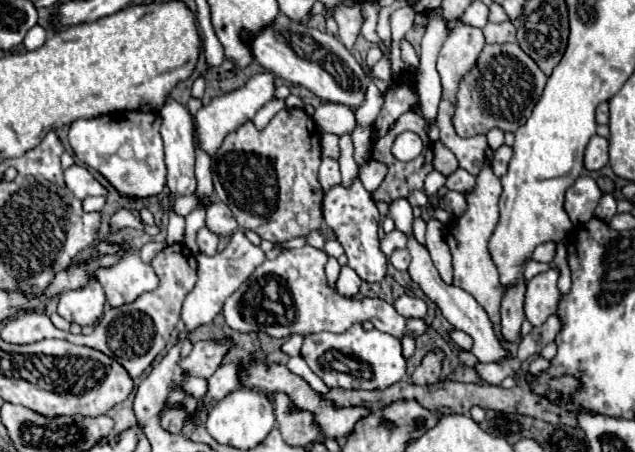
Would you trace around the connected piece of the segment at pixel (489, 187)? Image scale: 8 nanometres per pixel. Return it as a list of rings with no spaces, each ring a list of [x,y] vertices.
[[[484,165],[480,175],[476,177],[476,187],[470,195],[466,195],[468,209],[464,215],[456,217],[452,225],[446,229],[446,243],[452,251],[452,265],[454,265],[454,285],[466,289],[488,313],[494,325],[500,323],[500,301],[502,301],[502,285],[498,281],[498,269],[488,253],[488,241],[498,223],[498,197],[502,193],[500,179],[492,173],[490,165]]]

